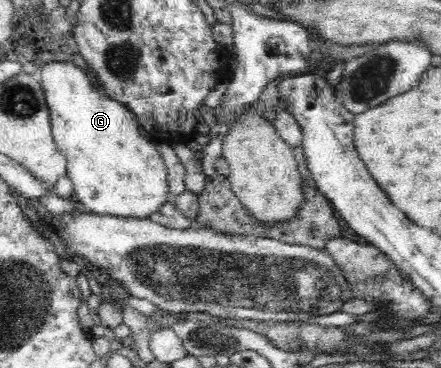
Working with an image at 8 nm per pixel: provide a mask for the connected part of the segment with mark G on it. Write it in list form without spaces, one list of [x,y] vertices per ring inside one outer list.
[[[50,61],[46,62],[40,69],[42,81],[41,85],[44,89],[44,95],[46,103],[50,110],[50,116],[52,119],[52,135],[56,141],[57,148],[66,156],[67,159],[67,172],[66,174],[72,180],[73,188],[77,198],[79,198],[79,205],[83,210],[87,212],[94,212],[98,215],[111,215],[120,218],[131,218],[131,219],[147,219],[151,215],[155,214],[160,210],[163,204],[169,202],[166,194],[168,191],[168,171],[163,156],[157,151],[157,148],[148,137],[145,137],[140,131],[140,126],[137,124],[137,120],[134,119],[132,112],[125,108],[125,105],[119,104],[117,100],[110,99],[107,95],[103,95],[101,91],[93,87],[93,83],[90,80],[89,72],[83,70],[83,68],[73,64],[69,61]]]

